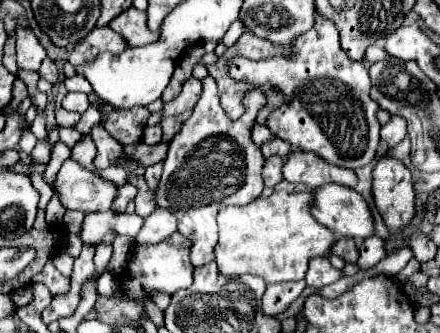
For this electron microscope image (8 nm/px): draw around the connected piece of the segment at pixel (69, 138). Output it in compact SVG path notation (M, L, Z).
M59 127L59 133L61 133L61 141L63 141L69 149L73 149L73 147L81 141L81 135L79 135L77 129L65 129L65 127Z

